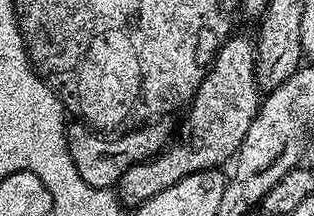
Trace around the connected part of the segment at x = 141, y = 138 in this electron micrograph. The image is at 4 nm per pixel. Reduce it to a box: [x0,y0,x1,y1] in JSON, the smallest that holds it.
[65,119,171,189]

